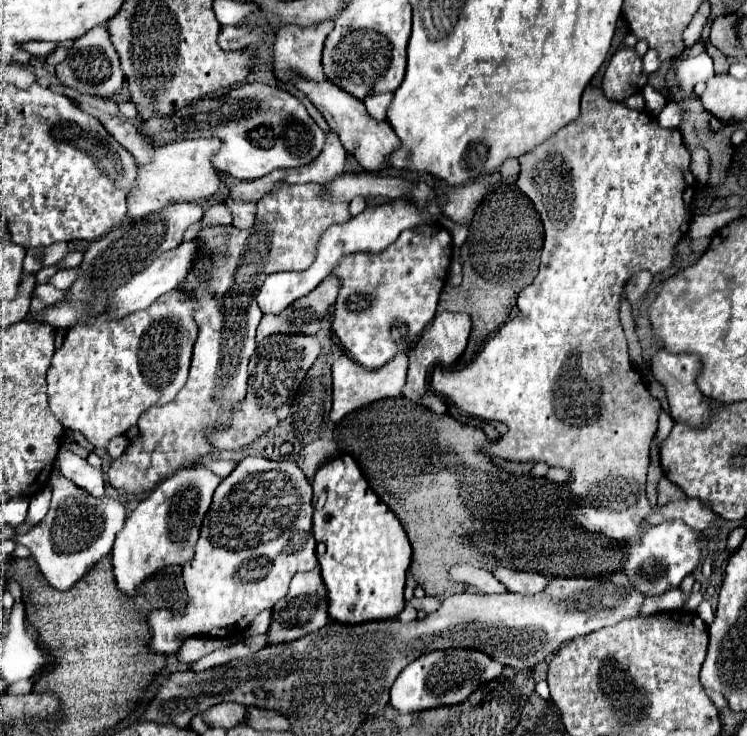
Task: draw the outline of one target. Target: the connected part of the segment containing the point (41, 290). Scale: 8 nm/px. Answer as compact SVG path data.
M37 285L33 291L33 301L31 301L31 311L43 311L45 307L51 307L53 303L57 303L57 299L61 299L63 291L55 289L53 285Z

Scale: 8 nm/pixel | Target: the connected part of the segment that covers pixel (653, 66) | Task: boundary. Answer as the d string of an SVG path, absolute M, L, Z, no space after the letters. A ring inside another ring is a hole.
M649 49L647 55L643 57L643 65L645 65L645 73L655 73L661 67L661 59L657 49Z

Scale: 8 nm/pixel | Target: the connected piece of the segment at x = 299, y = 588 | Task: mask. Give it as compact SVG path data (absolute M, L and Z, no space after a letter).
M313 569L307 573L297 573L291 581L291 589L285 599L281 599L273 607L273 623L269 629L269 645L277 645L283 641L293 641L299 637L305 637L317 629L321 629L325 623L329 623L329 613L327 613L327 591L325 583L321 579L321 569Z

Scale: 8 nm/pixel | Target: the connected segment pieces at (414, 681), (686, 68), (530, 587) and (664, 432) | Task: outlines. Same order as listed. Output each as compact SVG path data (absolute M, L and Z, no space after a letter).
M447 649L421 655L409 663L391 687L391 705L401 713L425 711L441 705L457 705L465 701L479 685L499 677L503 665L495 663L489 655L471 649Z
M701 53L697 57L691 59L683 59L679 63L679 71L677 71L677 79L679 85L685 93L691 91L691 87L695 87L699 81L707 81L713 73L713 61L707 53Z
M499 567L493 575L513 593L521 595L535 595L547 587L547 577L541 573L525 573L525 571L511 571Z
M659 411L659 429L657 429L657 443L661 443L667 435L669 435L669 431L671 431L671 427L673 427L675 423L673 423L673 419L671 419L671 415L667 413L667 411Z

